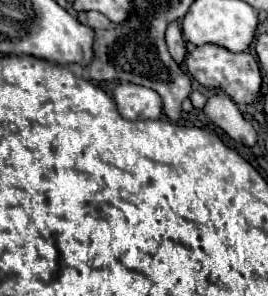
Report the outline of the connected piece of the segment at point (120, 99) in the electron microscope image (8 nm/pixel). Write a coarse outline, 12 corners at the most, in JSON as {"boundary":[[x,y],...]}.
{"boundary":[[123,82],[113,100],[127,120],[157,120],[161,96]]}

